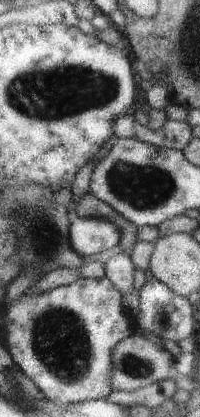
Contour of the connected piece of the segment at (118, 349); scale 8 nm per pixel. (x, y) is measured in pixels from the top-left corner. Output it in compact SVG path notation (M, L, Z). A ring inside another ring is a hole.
M140 332L130 335L127 339L121 340L114 346L114 387L116 391L133 392L137 389L158 384L164 379L174 378L177 357L172 355L162 345L154 343L146 335Z

